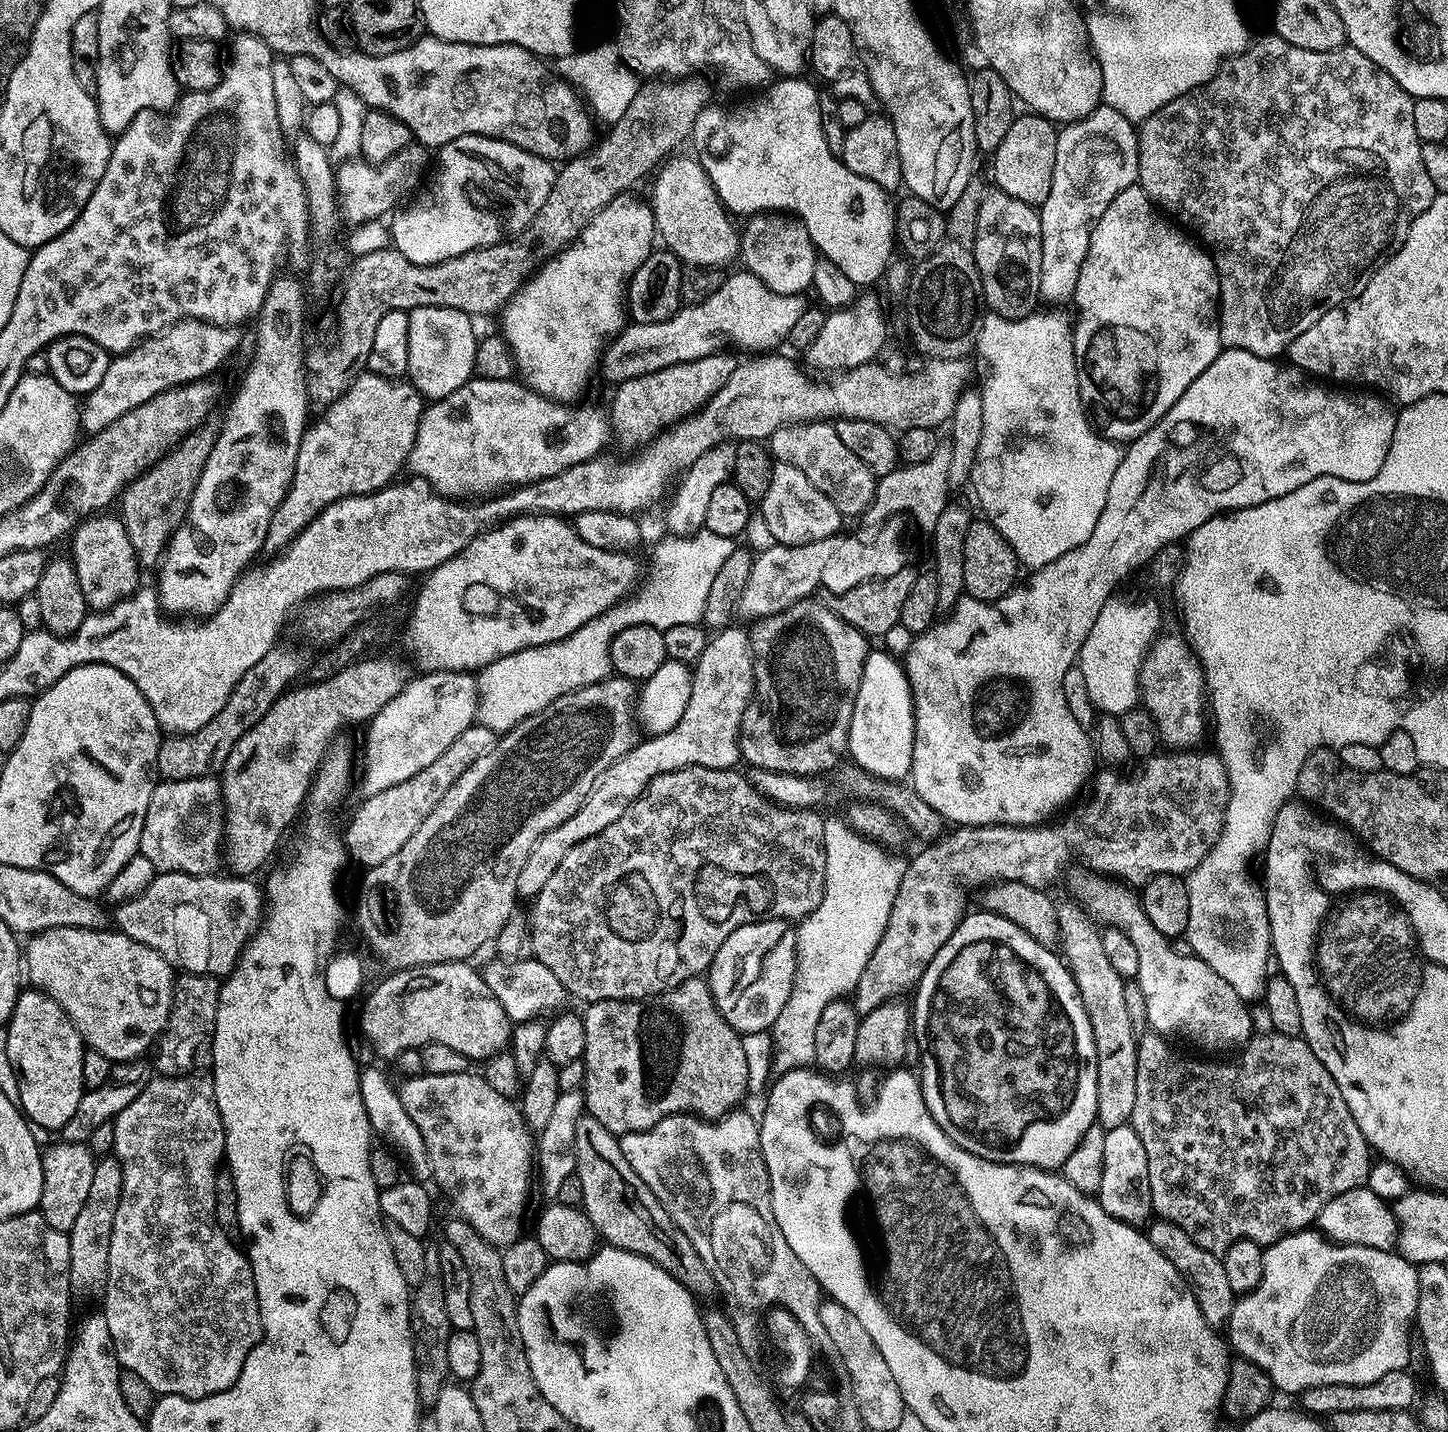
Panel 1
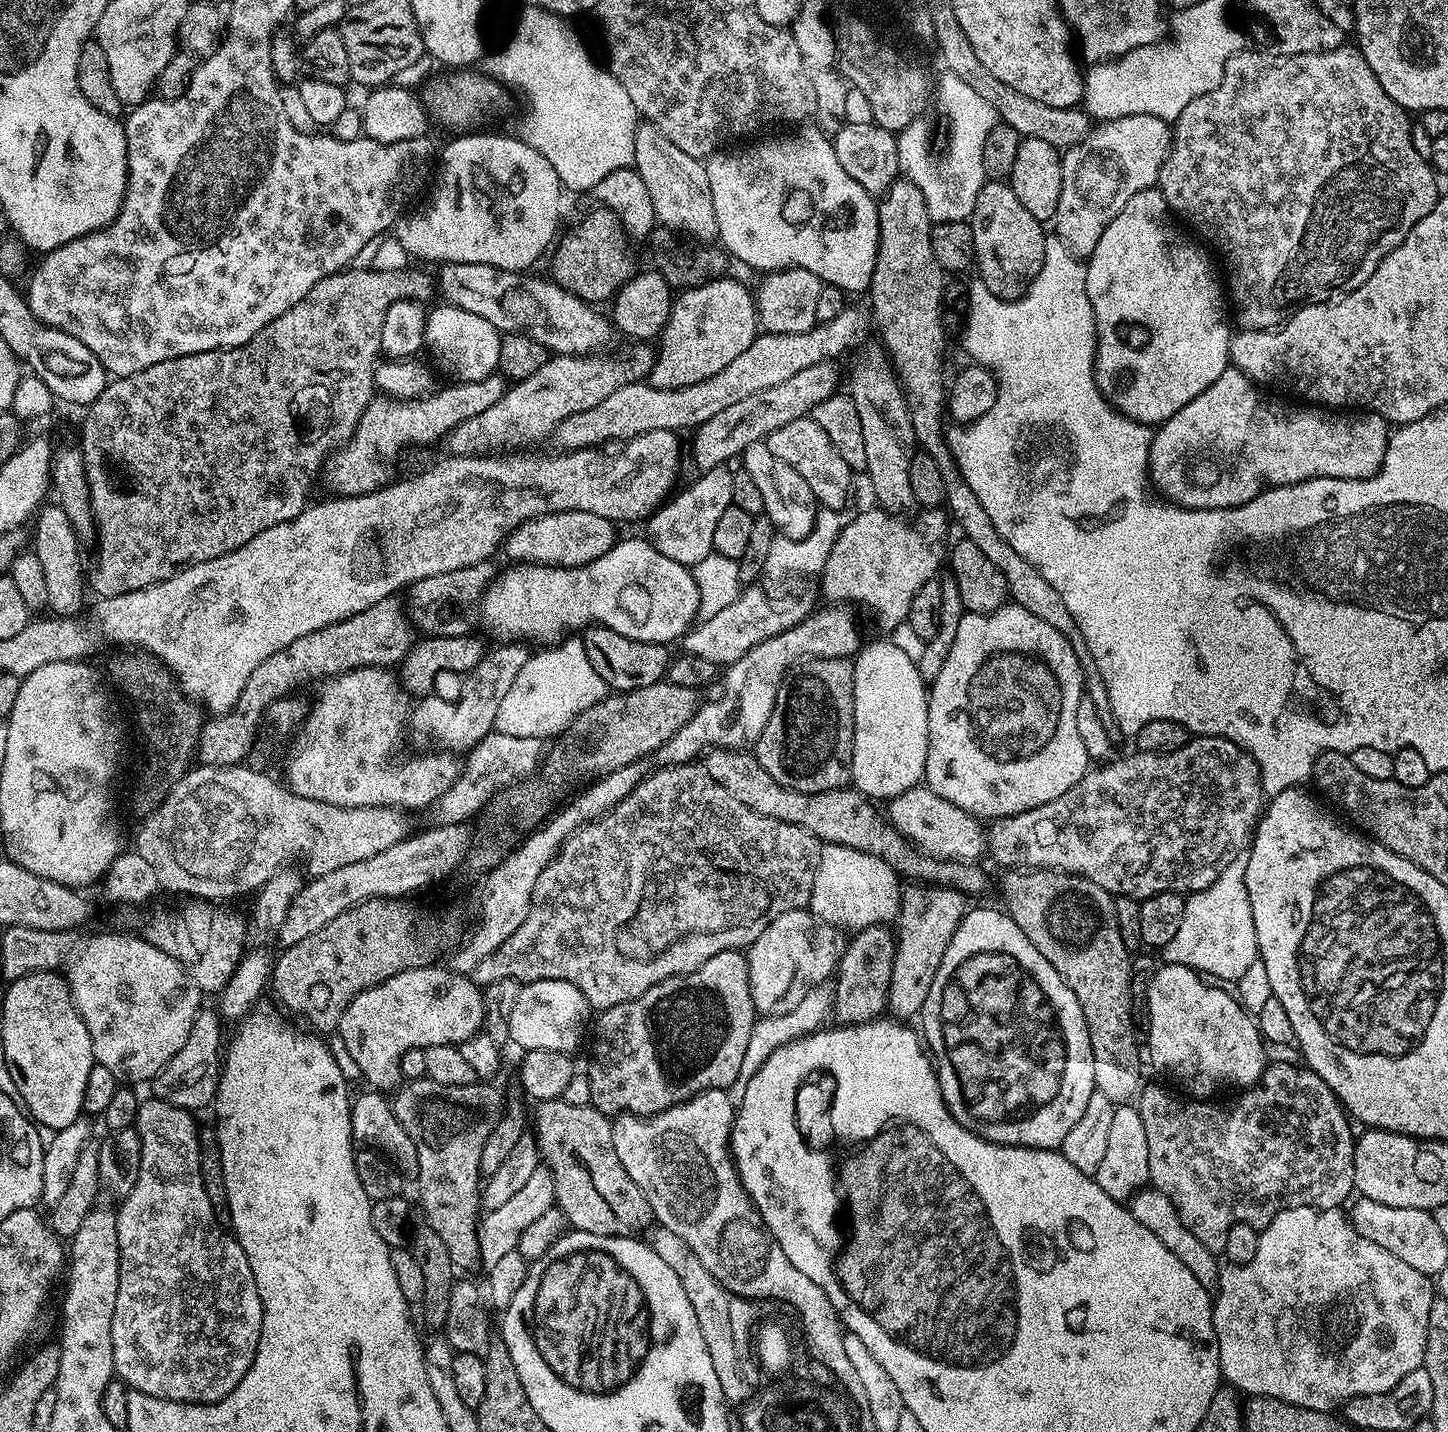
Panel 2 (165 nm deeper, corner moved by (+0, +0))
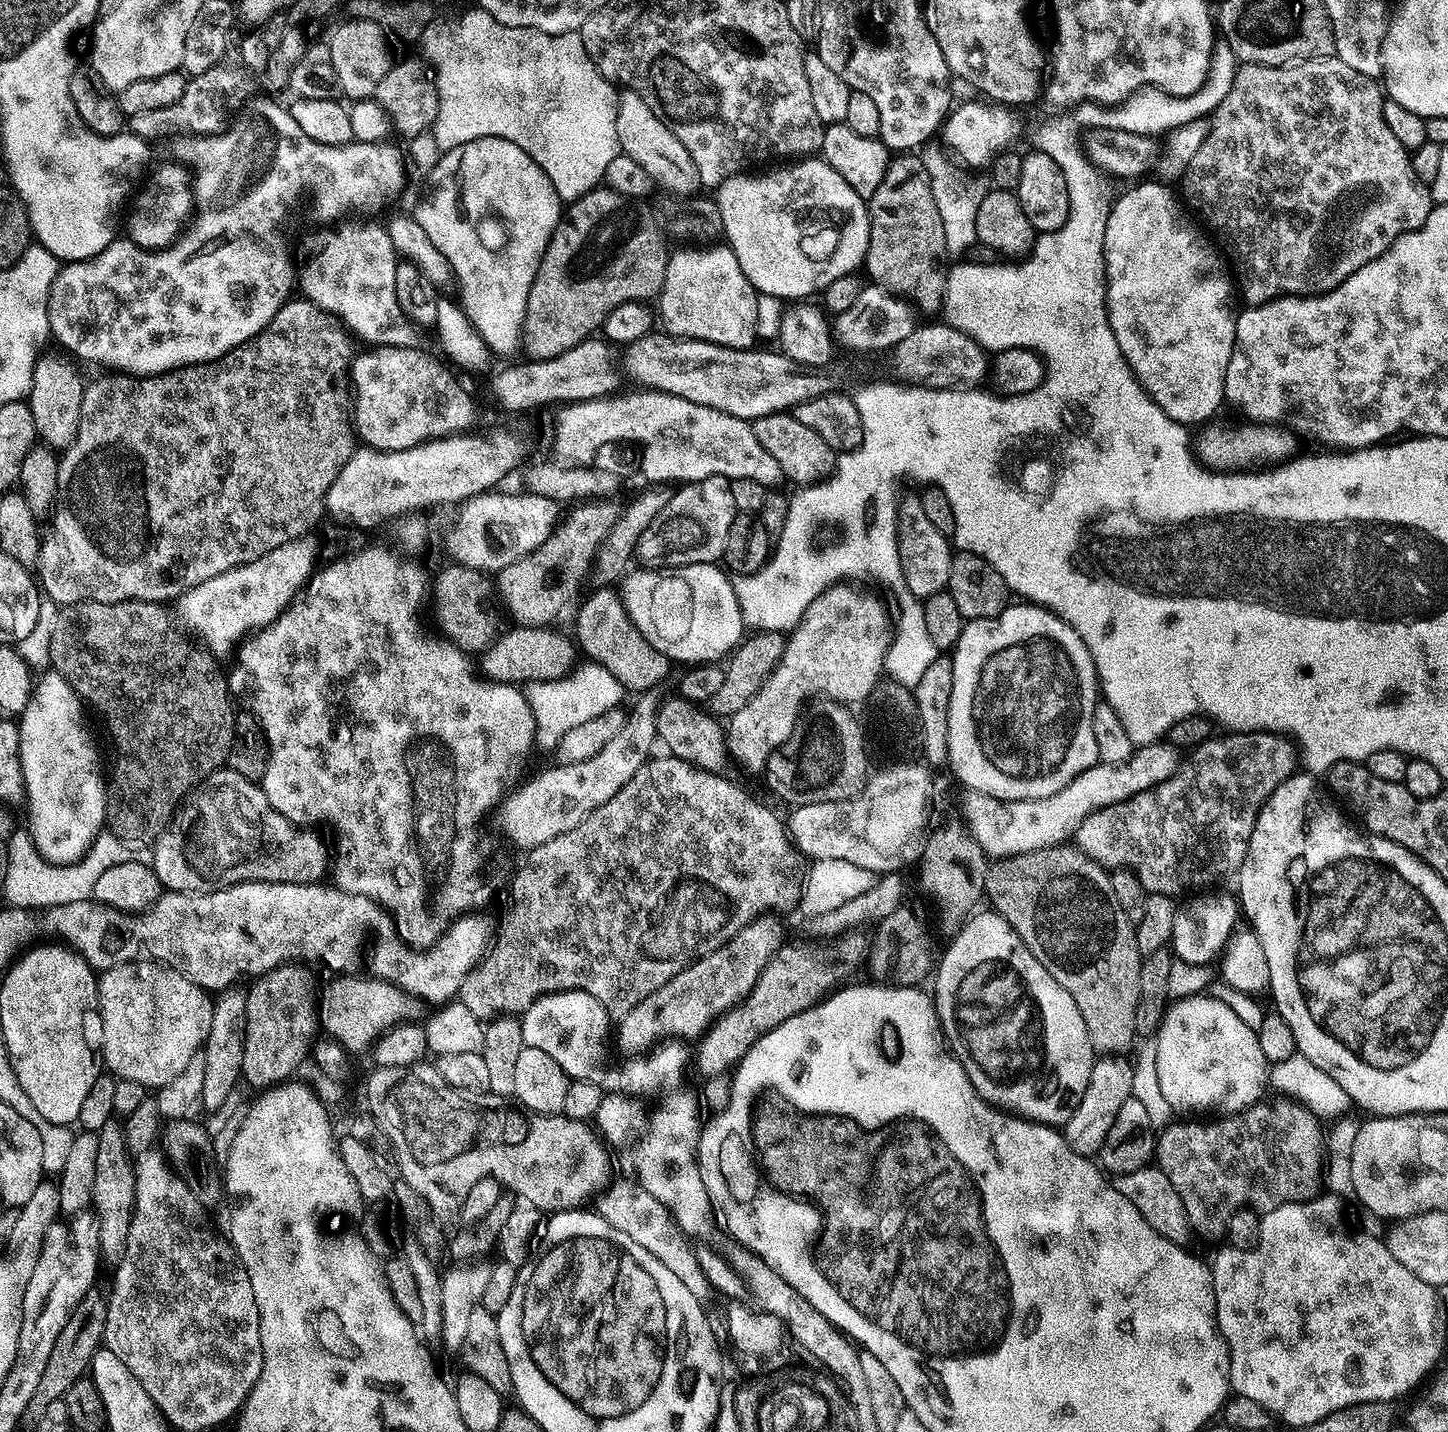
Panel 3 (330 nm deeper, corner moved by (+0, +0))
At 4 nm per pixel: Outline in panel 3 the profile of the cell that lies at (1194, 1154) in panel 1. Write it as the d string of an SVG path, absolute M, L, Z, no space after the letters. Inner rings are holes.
M1276 1098L1273 1104L1261 1102L1253 1104L1251 1108L1247 1108L1245 1112L1227 1118L1216 1118L1213 1124L1179 1124L1173 1122L1159 1135L1156 1144L1155 1163L1166 1174L1166 1178L1170 1178L1174 1190L1178 1190L1178 1198L1182 1198L1182 1206L1186 1210L1186 1218L1188 1219L1189 1229L1193 1233L1196 1232L1204 1240L1216 1240L1225 1235L1228 1231L1228 1220L1239 1208L1250 1208L1254 1212L1261 1214L1270 1210L1278 1210L1278 1206L1286 1206L1287 1204L1300 1204L1304 1200L1313 1200L1314 1197L1321 1195L1322 1192L1322 1173L1326 1168L1326 1142L1320 1127L1321 1121L1311 1112L1306 1110L1300 1104L1297 1104L1287 1098Z

